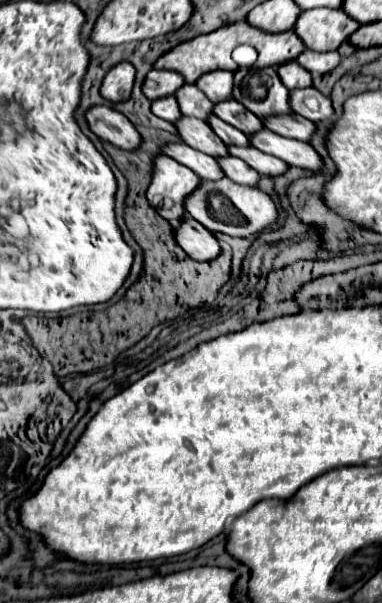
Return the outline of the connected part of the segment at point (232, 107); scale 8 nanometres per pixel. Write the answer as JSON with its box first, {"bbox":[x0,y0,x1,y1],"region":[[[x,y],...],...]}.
{"bbox":[212,98,262,136],"region":[[[232,98],[216,102],[214,108],[212,108],[212,114],[216,114],[220,120],[232,124],[234,128],[240,128],[248,136],[262,128],[260,118],[254,116],[250,110],[246,110],[244,106],[240,106],[240,102],[236,102]]]}

